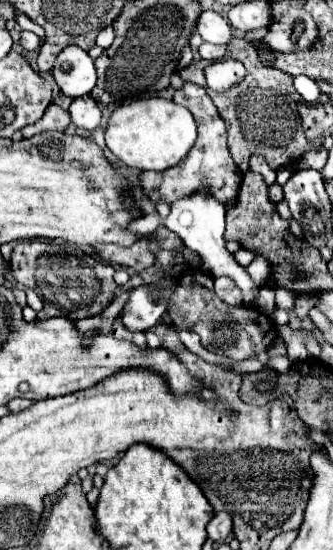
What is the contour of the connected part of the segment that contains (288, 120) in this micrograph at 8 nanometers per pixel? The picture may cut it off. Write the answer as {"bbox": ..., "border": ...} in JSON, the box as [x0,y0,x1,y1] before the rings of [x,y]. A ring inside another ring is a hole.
{"bbox":[207,39,317,173],"border":[[[233,39],[229,43],[229,57],[239,59],[247,75],[239,85],[233,85],[227,93],[215,93],[207,89],[209,97],[213,99],[215,107],[219,109],[219,115],[223,117],[229,133],[229,151],[237,163],[237,167],[245,173],[249,167],[249,157],[253,153],[259,153],[267,159],[267,163],[277,171],[281,167],[297,163],[307,151],[315,149],[317,143],[309,141],[303,131],[301,123],[297,123],[297,97],[299,93],[295,91],[291,77],[277,71],[263,67],[255,45],[243,39]],[[243,105],[243,111],[241,111]]]}

